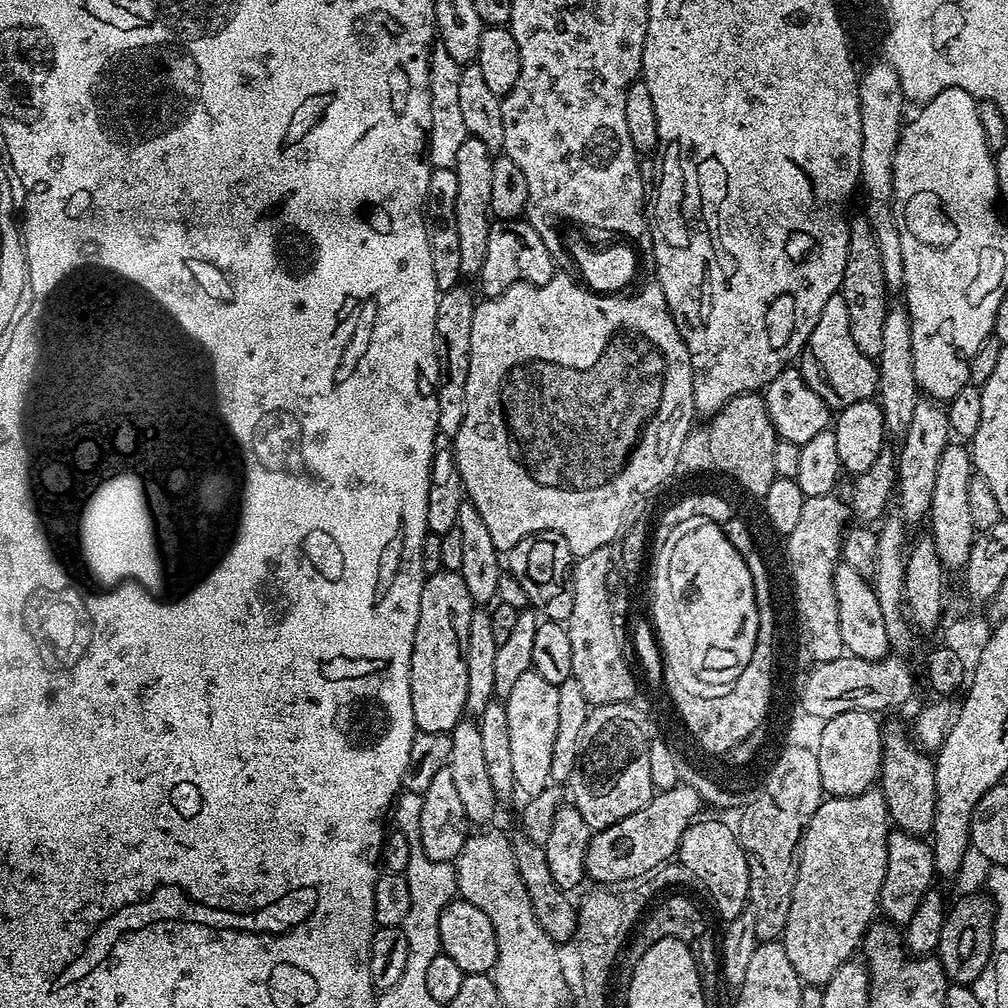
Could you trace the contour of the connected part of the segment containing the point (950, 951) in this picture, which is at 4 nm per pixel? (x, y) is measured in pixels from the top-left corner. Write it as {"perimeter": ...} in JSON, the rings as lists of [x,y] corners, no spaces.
{"perimeter":[[[987,891],[972,892],[964,896],[956,905],[947,909],[947,916],[942,926],[938,959],[944,973],[953,984],[973,984],[982,974],[986,962],[992,953],[992,931],[996,907]]]}

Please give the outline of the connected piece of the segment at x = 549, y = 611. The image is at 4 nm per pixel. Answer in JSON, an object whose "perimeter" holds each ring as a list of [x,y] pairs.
{"perimeter":[[[535,532],[522,542],[508,549],[506,553],[506,568],[511,576],[518,578],[518,582],[526,589],[526,598],[529,605],[537,613],[543,614],[547,619],[567,622],[570,610],[574,610],[574,582],[572,581],[572,566],[574,557],[566,538],[557,532]]]}

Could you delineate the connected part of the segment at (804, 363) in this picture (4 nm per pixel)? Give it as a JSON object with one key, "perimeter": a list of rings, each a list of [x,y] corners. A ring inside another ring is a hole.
{"perimeter":[[[837,294],[827,300],[826,307],[798,357],[798,367],[810,390],[814,390],[814,394],[818,394],[818,398],[822,398],[830,410],[854,406],[854,402],[871,400],[877,395],[880,370],[873,357],[858,350],[850,334],[850,310],[846,310],[844,296]]]}

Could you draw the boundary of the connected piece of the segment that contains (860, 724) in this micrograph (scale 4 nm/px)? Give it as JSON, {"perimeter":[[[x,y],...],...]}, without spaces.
{"perimeter":[[[846,710],[836,716],[828,716],[815,737],[818,744],[819,773],[821,786],[829,797],[857,796],[869,791],[880,779],[882,762],[881,721],[871,712]]]}

